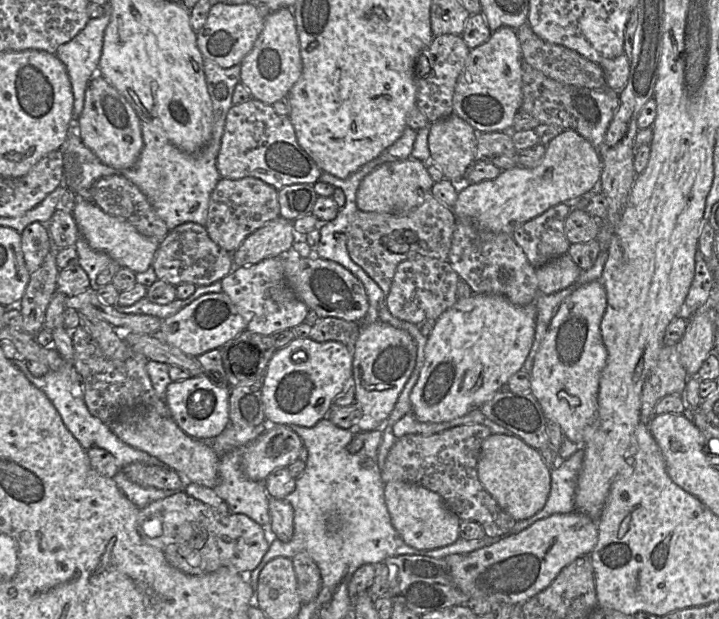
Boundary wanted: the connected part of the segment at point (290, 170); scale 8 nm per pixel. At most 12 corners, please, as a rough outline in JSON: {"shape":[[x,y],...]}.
{"shape":[[254,98],[228,111],[216,167],[276,190],[322,170],[288,116]]}

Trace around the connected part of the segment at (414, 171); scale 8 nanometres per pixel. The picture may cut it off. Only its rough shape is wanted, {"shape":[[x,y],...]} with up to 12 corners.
{"shape":[[410,156],[362,179],[363,212],[405,215],[433,184],[427,164]]}

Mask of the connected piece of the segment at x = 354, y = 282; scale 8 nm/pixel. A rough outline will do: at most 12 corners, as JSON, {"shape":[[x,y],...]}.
{"shape":[[280,255],[297,297],[319,318],[361,322],[362,282],[341,264]]}

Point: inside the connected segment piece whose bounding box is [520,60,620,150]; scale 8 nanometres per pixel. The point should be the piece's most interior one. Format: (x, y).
(589, 112)

